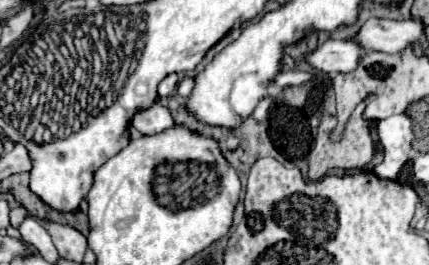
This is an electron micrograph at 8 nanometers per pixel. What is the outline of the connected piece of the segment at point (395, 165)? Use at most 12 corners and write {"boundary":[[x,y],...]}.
{"boundary":[[411,116],[377,122],[379,178],[395,180],[411,152]]}

